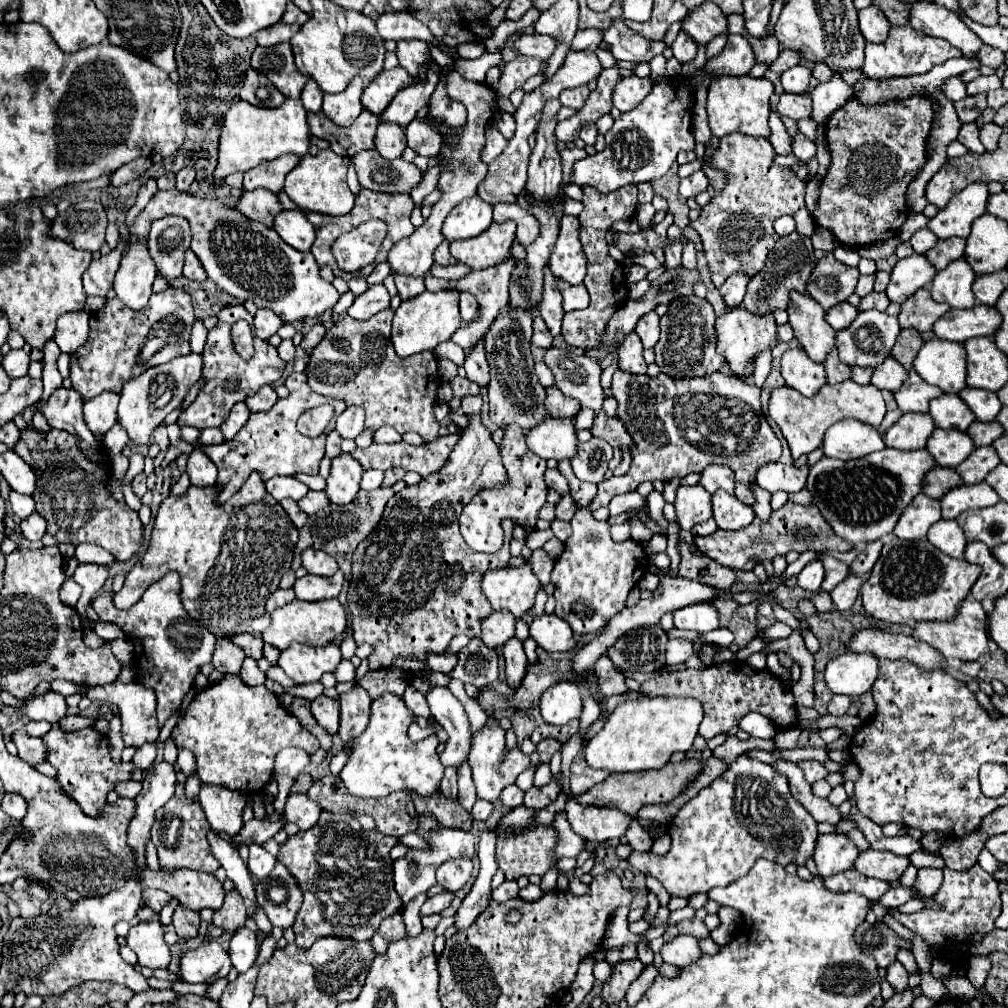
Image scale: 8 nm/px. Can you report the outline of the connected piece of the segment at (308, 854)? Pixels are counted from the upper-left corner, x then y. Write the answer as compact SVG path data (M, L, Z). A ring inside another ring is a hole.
M326 812L320 816L316 828L290 836L286 844L280 846L278 854L278 860L292 870L292 876L296 876L304 892L304 904L292 926L300 948L310 948L318 936L370 940L380 922L402 908L400 896L394 890L392 860L388 856L398 840L380 836L378 830L342 832L342 820L338 822L340 816L330 822L326 816ZM362 918L368 918L366 924L360 924Z

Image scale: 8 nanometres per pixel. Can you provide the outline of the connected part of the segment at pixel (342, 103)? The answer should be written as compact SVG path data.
M354 76L344 92L340 92L340 94L324 94L322 112L334 124L340 124L340 126L352 124L360 116L360 112L364 110L362 102L360 102L362 90L364 90L362 78Z

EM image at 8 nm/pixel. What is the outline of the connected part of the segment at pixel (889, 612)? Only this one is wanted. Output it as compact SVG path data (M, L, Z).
M900 540L884 542L882 554L874 564L860 594L870 616L892 624L906 624L912 620L950 620L958 604L968 596L970 588L980 576L980 566L966 560L944 556L928 540Z

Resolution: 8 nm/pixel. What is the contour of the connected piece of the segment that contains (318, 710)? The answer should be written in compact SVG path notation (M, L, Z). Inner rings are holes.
M318 696L316 700L312 700L312 714L316 718L316 722L326 728L330 734L338 732L338 718L340 718L340 704L338 700L332 700L328 696Z

